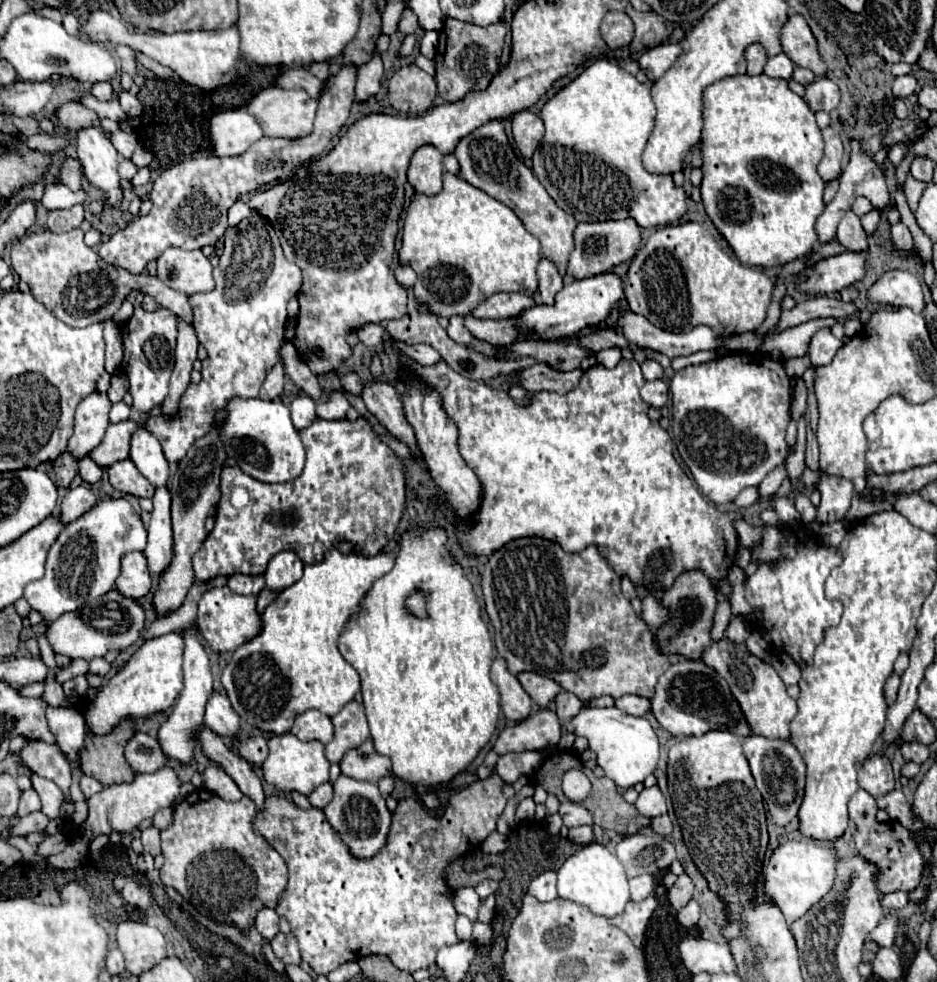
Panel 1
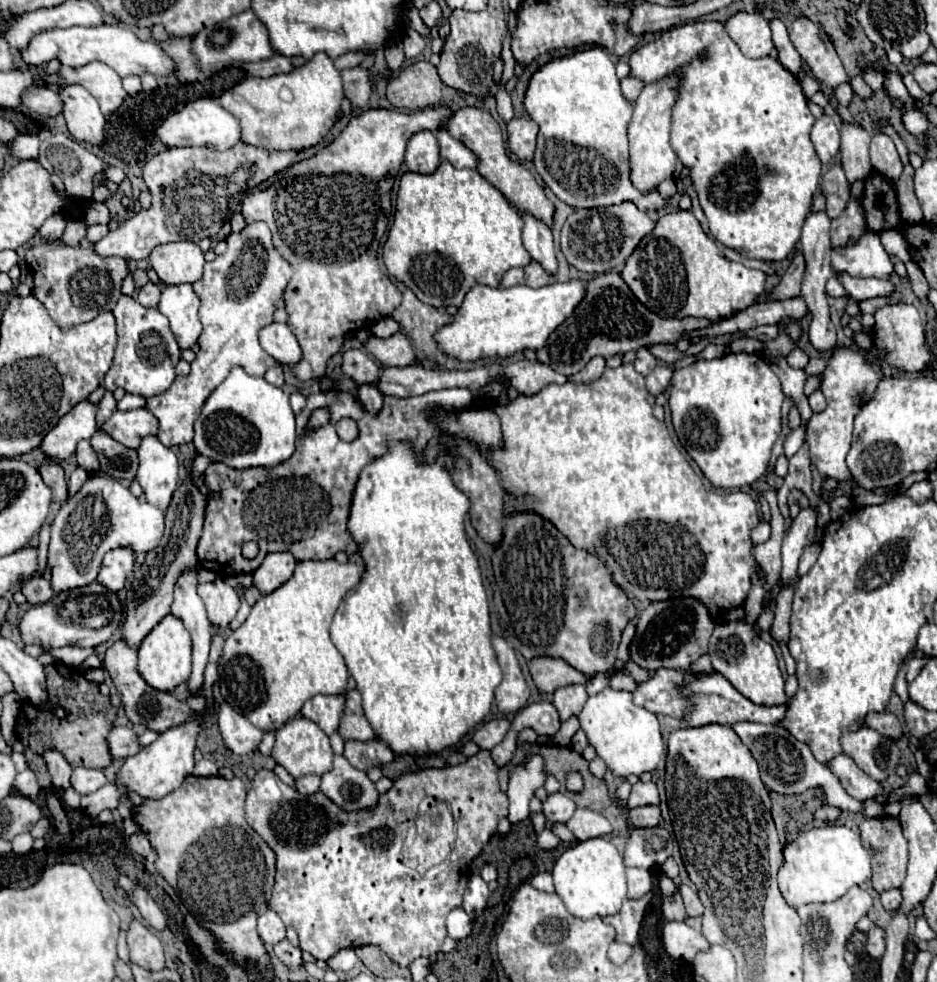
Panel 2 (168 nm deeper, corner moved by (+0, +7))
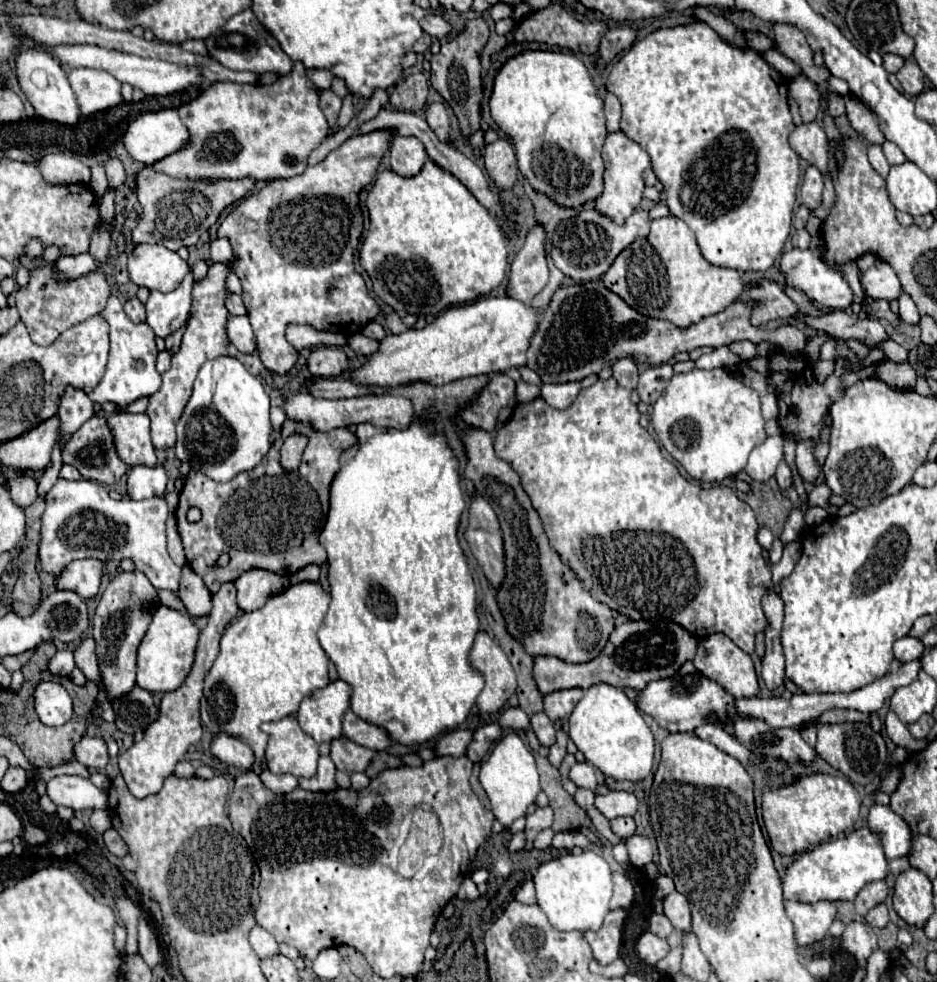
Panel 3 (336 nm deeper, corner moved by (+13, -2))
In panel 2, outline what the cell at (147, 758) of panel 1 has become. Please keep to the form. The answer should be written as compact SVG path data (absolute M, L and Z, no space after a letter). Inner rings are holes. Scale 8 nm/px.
M116 726L112 728L110 736L108 736L108 746L114 758L130 758L136 756L142 750L142 744L138 742L138 734L132 728L124 728L124 726Z

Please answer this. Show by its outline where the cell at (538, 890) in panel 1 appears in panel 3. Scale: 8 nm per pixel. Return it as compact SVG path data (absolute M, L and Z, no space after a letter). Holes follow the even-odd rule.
M525 881L521 885L521 889L515 893L515 899L519 903L525 903L525 905L535 905L537 899L535 899L535 887L533 887L533 881Z

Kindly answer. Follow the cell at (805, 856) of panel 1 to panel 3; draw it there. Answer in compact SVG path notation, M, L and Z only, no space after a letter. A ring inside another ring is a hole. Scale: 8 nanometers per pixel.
M861 827L851 835L841 835L835 841L825 841L811 851L799 855L785 873L783 897L803 903L827 901L853 901L855 895L871 881L885 879L889 873L887 859L879 835L871 833L869 827Z

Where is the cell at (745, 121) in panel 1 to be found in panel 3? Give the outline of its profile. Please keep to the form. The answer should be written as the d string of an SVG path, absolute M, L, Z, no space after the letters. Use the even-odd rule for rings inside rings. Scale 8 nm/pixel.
M695 21L689 25L677 25L677 27L663 27L653 33L649 33L645 39L633 43L633 47L613 65L613 69L607 75L605 87L607 91L615 93L621 103L621 131L635 143L639 143L651 157L651 169L657 175L657 179L663 183L663 189L667 193L667 207L669 211L685 221L693 233L697 235L697 243L701 247L703 257L717 267L729 267L737 271L767 271L775 259L783 253L783 243L789 237L791 231L791 215L795 205L795 193L799 185L799 157L789 147L789 133L793 131L793 119L787 105L787 85L789 81L777 73L767 61L757 55L757 51L749 47L735 47L727 41L723 41L707 23Z

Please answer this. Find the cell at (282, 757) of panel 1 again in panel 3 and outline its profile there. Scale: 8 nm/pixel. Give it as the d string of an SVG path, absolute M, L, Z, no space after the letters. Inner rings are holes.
M295 715L283 717L267 727L269 743L265 749L267 767L273 773L291 773L295 777L313 777L317 773L317 743L305 735Z

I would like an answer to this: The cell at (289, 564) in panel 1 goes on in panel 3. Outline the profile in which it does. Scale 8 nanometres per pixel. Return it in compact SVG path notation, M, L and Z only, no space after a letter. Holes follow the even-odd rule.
M251 569L235 581L235 587L239 609L255 611L265 605L267 597L285 591L289 587L289 579L265 569Z

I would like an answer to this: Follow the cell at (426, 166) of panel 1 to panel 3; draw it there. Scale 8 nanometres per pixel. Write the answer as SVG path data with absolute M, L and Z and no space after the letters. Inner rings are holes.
M395 135L391 141L391 169L403 177L413 177L429 159L423 143L417 137Z

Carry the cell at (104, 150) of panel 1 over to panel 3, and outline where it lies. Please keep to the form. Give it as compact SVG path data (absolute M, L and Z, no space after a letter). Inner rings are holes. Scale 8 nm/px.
M23 47L15 57L15 71L21 91L33 105L35 113L47 121L57 121L63 125L73 125L79 119L79 105L73 95L73 89L67 81L67 73L63 71L61 63L47 51L39 47Z

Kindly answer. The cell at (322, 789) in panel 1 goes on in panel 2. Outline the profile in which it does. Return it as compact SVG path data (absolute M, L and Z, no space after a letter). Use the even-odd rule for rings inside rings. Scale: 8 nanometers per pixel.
M308 774L308 776L298 778L298 780L296 780L296 790L298 790L300 794L306 794L306 796L316 794L316 792L320 790L320 776Z

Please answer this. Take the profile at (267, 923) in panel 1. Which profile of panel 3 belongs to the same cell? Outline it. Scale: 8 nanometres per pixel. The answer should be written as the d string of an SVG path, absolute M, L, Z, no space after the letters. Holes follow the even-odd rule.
M259 925L253 927L249 939L251 939L251 945L253 945L255 953L257 953L261 959L273 957L273 955L279 953L279 945L277 945L277 941L273 939L273 935L271 935L269 931L265 931L263 927L259 927Z

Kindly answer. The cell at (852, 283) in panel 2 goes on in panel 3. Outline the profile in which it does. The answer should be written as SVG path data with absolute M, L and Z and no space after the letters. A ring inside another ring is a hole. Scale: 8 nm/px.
M791 249L781 255L779 271L785 277L785 283L801 293L805 293L811 301L825 309L845 309L853 303L853 293L849 289L849 283L831 267L827 267L817 255L811 253L811 249Z

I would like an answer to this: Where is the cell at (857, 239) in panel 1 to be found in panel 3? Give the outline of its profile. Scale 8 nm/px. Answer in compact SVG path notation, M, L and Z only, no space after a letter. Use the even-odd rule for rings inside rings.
M809 165L805 169L801 183L801 203L809 209L815 209L821 203L821 193L823 193L823 175L817 167Z

